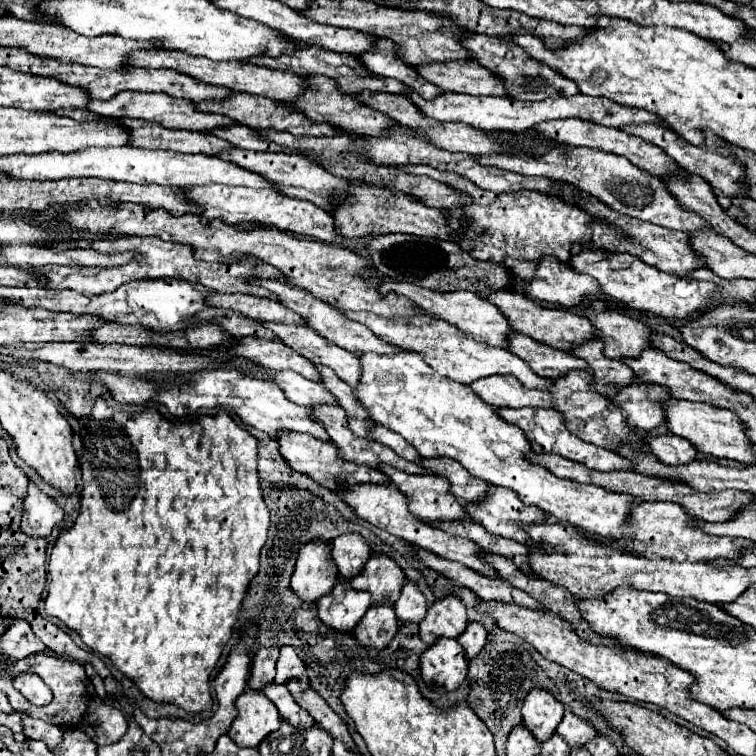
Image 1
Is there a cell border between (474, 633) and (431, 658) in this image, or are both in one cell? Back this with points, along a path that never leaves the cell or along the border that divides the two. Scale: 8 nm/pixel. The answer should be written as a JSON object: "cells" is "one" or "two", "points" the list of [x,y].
{"cells":"two","points":[[456,638],[456,641],[458,641],[458,643],[462,645],[462,647],[464,648],[465,656],[468,660]]}

